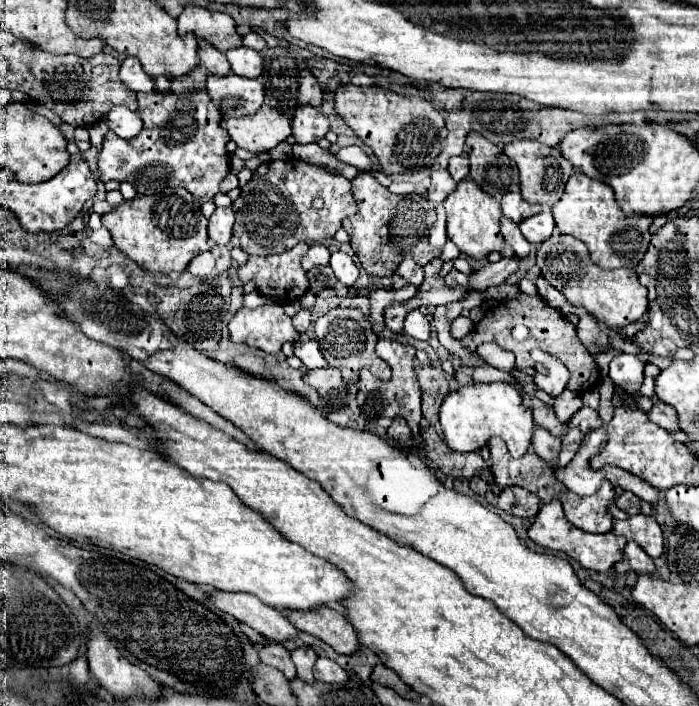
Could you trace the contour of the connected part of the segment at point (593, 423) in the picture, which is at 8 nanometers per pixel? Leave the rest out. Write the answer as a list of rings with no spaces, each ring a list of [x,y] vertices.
[[[581,407],[581,409],[573,415],[573,419],[569,419],[569,423],[567,423],[567,427],[575,427],[575,429],[579,429],[581,433],[589,433],[589,431],[597,429],[599,425],[601,425],[601,419],[599,419],[597,411],[591,409],[591,407]]]

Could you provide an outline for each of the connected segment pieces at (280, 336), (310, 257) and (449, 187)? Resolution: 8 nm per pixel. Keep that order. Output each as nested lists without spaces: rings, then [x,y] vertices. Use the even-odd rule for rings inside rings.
[[[265,303],[257,309],[241,307],[229,321],[229,333],[235,343],[245,343],[265,353],[279,353],[283,343],[299,339],[291,317],[277,303]]]
[[[313,243],[311,249],[307,251],[307,255],[301,259],[301,265],[309,271],[313,267],[321,267],[321,265],[329,265],[329,249],[323,243]]]
[[[437,169],[431,175],[431,187],[429,187],[429,195],[427,199],[433,203],[441,203],[447,199],[447,195],[457,187],[457,183],[453,181],[453,177],[449,175],[447,169]]]

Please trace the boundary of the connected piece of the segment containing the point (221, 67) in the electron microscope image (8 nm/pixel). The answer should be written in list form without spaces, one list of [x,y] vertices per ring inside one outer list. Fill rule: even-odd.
[[[199,41],[199,59],[213,75],[229,75],[231,73],[231,67],[229,67],[225,53],[217,51],[211,43]]]

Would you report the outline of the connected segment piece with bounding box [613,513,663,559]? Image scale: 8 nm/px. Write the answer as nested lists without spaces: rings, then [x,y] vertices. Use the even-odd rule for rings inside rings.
[[[637,513],[637,515],[631,515],[631,517],[623,519],[623,521],[615,519],[613,521],[613,533],[623,535],[623,537],[635,541],[653,559],[663,553],[663,533],[661,533],[661,527],[649,515]]]

